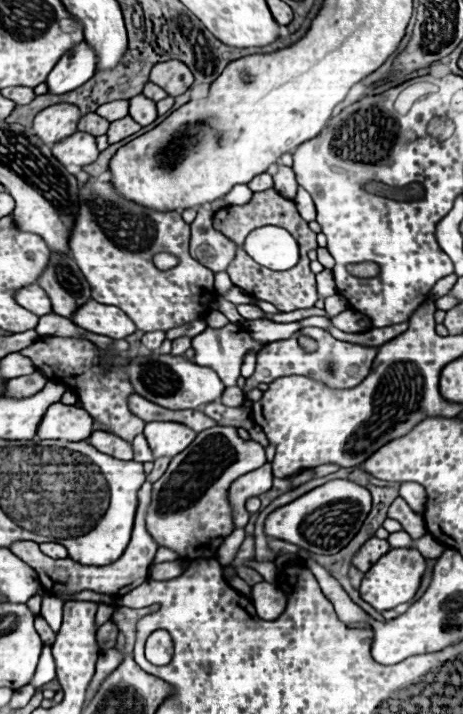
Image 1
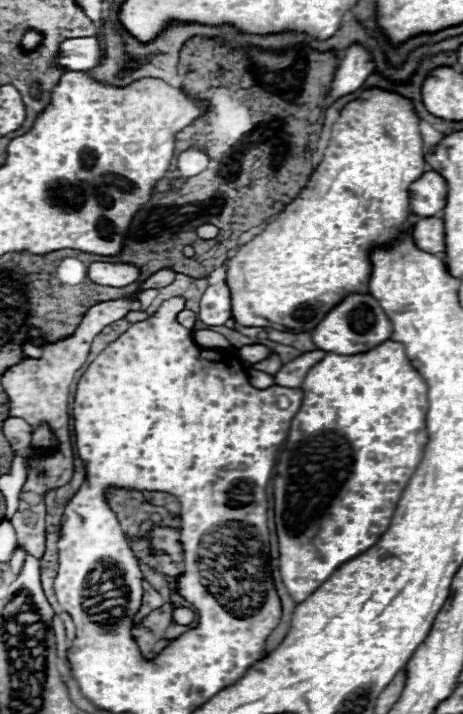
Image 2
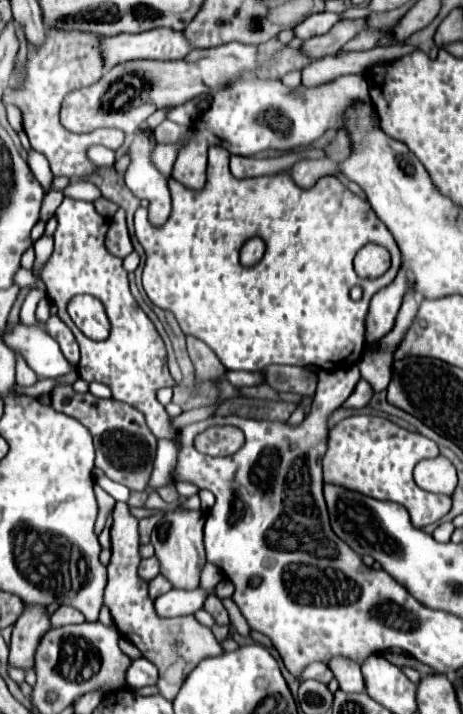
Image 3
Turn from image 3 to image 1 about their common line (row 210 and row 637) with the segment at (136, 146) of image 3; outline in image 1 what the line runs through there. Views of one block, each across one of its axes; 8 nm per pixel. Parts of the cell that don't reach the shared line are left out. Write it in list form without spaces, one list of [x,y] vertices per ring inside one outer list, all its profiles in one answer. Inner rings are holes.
[[[156,630],[148,636],[146,658],[154,666],[166,666],[172,660],[172,638],[166,630]]]

